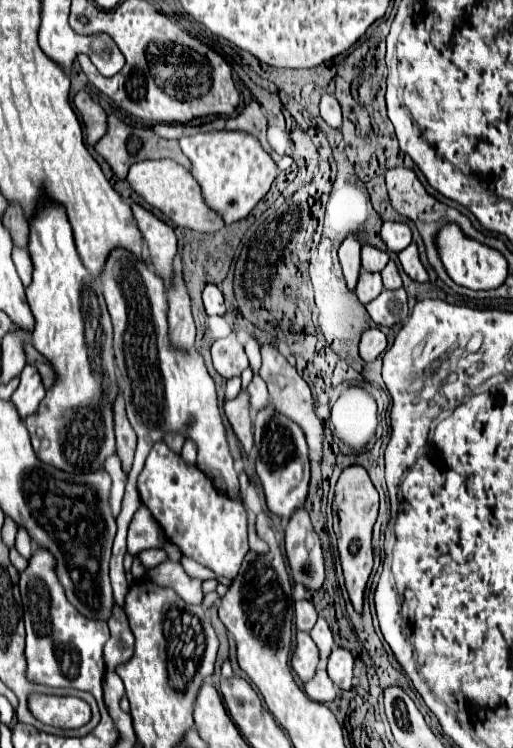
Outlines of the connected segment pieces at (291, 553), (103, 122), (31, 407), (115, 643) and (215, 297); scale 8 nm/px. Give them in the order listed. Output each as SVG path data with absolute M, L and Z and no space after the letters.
M297 509L285 527L285 551L293 579L307 589L321 589L325 581L323 553L317 533L311 527L309 513Z
M79 91L75 95L73 103L75 103L75 109L81 113L83 123L87 127L87 143L95 145L103 137L103 133L107 131L107 115L105 115L105 111L101 109L101 105L97 101L93 101L89 97L87 91Z
M25 365L19 377L21 377L21 383L17 391L11 395L11 401L15 403L21 419L25 419L27 415L37 411L39 401L45 397L45 387L43 387L43 381L35 365Z
M115 603L115 611L109 621L111 639L105 645L105 665L109 671L115 671L119 663L125 663L133 655L133 633L125 611Z
M207 283L205 285L203 303L205 303L207 315L223 315L225 313L225 303L223 303L221 289L217 285L213 285L213 283Z

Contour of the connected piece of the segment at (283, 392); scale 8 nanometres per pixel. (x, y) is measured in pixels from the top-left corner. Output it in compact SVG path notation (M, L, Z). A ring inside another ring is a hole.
M267 343L267 345L261 345L261 357L263 357L263 365L259 369L259 375L263 377L263 381L267 383L269 387L269 397L271 397L271 403L275 405L275 409L279 413L283 413L285 417L289 417L291 421L295 421L305 437L307 437L307 445L309 445L309 451L313 453L319 453L319 457L323 455L323 423L317 419L315 415L315 409L313 409L313 397L311 397L311 391L309 391L309 385L303 381L303 377L297 373L295 367L291 367L287 363L287 359L277 351L277 347L273 343Z

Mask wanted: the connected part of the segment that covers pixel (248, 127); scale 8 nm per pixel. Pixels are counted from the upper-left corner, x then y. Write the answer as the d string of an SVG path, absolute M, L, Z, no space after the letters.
M251 101L237 117L229 117L225 119L227 129L239 129L239 131L247 131L259 139L265 137L267 131L267 121L257 105L257 101Z

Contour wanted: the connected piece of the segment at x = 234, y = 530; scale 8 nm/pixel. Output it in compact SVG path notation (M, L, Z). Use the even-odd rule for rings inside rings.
M163 441L153 445L137 487L143 503L161 525L167 541L177 545L183 555L209 567L219 577L237 577L243 557L249 551L247 513L239 499L219 493L203 471L195 465L187 465L181 455L173 453Z

